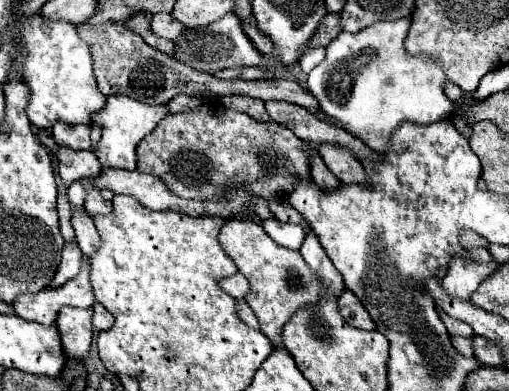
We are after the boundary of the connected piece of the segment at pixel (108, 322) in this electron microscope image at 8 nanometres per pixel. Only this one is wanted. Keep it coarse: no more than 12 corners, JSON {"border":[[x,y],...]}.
{"border":[[102,304],[92,306],[96,330],[108,330],[114,324],[112,314]]}

